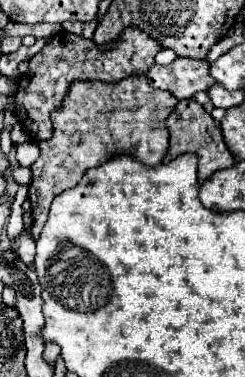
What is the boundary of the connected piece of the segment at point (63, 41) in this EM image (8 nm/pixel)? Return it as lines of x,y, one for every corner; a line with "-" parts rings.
126,28
118,36
118,46
112,52
100,52
94,40
84,40
74,34
56,34
30,62
28,74
20,76
16,92
16,118
34,140
48,140
52,136
50,112
60,106
68,86
74,80
102,80
118,82
128,76
146,74
154,64
160,44
138,28

